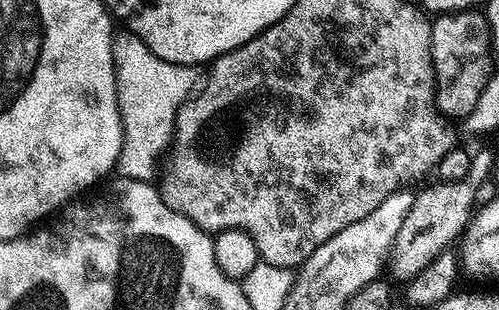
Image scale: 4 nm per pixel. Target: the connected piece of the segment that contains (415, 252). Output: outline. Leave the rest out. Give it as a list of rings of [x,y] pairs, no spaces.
[[[468,177],[456,183],[435,181],[432,187],[427,187],[415,195],[409,214],[405,216],[401,230],[397,232],[391,246],[389,271],[391,267],[393,278],[406,281],[417,277],[417,273],[421,273],[425,265],[429,265],[440,253],[448,250],[467,230],[477,207],[475,201],[477,183],[473,180],[474,178]]]

